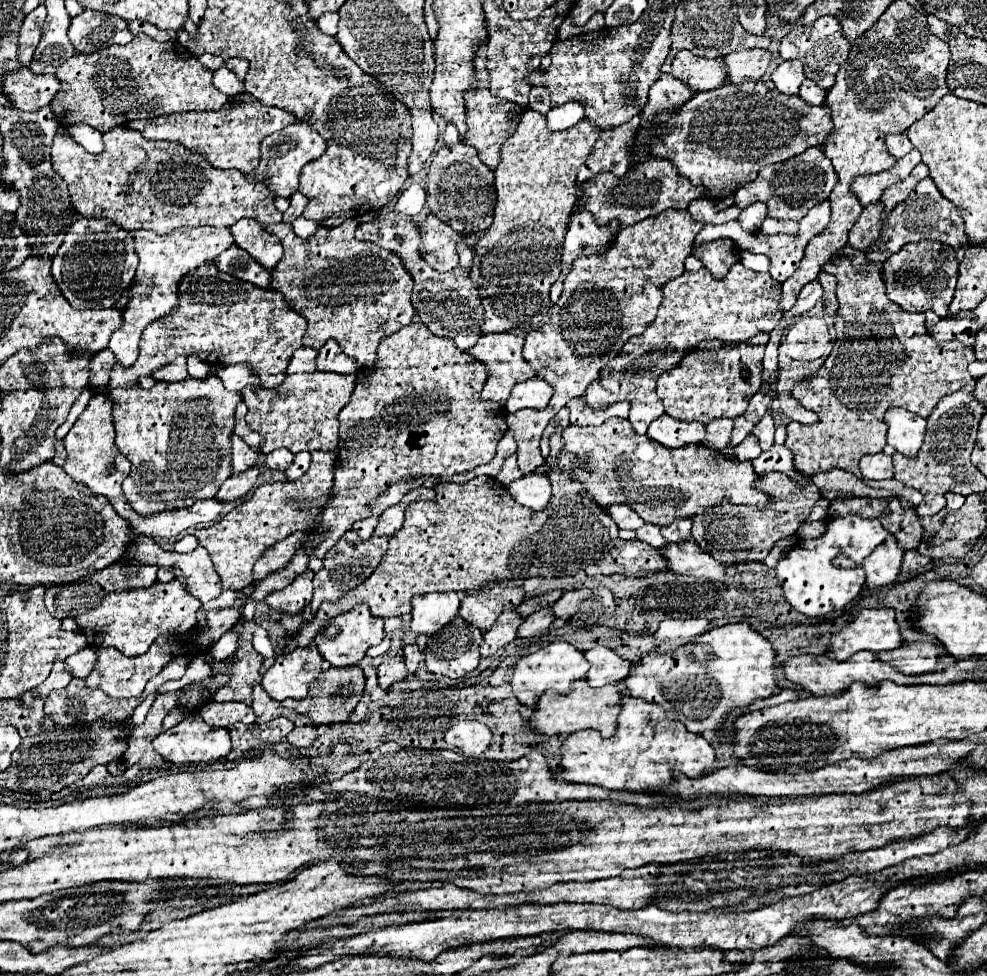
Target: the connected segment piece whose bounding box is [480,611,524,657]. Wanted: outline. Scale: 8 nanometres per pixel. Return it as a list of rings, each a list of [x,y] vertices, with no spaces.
[[[504,611],[496,619],[494,627],[488,633],[484,633],[484,641],[480,645],[480,655],[482,657],[492,657],[498,649],[502,649],[510,641],[514,641],[516,639],[516,629],[520,627],[522,621],[524,619],[516,611]]]

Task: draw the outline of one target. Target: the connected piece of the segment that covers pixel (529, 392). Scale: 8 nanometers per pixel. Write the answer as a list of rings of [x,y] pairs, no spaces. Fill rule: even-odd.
[[[532,377],[528,381],[522,381],[518,383],[512,393],[510,393],[510,399],[506,403],[506,409],[510,413],[518,411],[518,409],[526,409],[526,407],[532,407],[532,409],[544,409],[548,405],[552,397],[552,387],[540,379],[540,377]]]

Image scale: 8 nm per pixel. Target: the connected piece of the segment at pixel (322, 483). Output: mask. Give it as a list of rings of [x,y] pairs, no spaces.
[[[314,451],[312,465],[300,479],[264,483],[254,491],[250,499],[236,505],[218,523],[194,531],[200,545],[212,557],[214,569],[222,579],[222,589],[238,591],[248,587],[252,583],[252,567],[264,549],[272,547],[276,541],[286,539],[294,531],[308,529],[312,533],[316,529],[314,521],[332,495],[334,461],[336,455],[332,451]]]

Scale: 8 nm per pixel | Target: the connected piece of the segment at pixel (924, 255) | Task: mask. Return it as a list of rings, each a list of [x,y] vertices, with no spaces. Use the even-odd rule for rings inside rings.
[[[938,241],[908,243],[898,253],[884,261],[882,279],[886,283],[888,297],[910,313],[920,313],[932,309],[936,315],[946,317],[948,305],[954,297],[954,287],[958,279],[958,261],[952,247]]]

